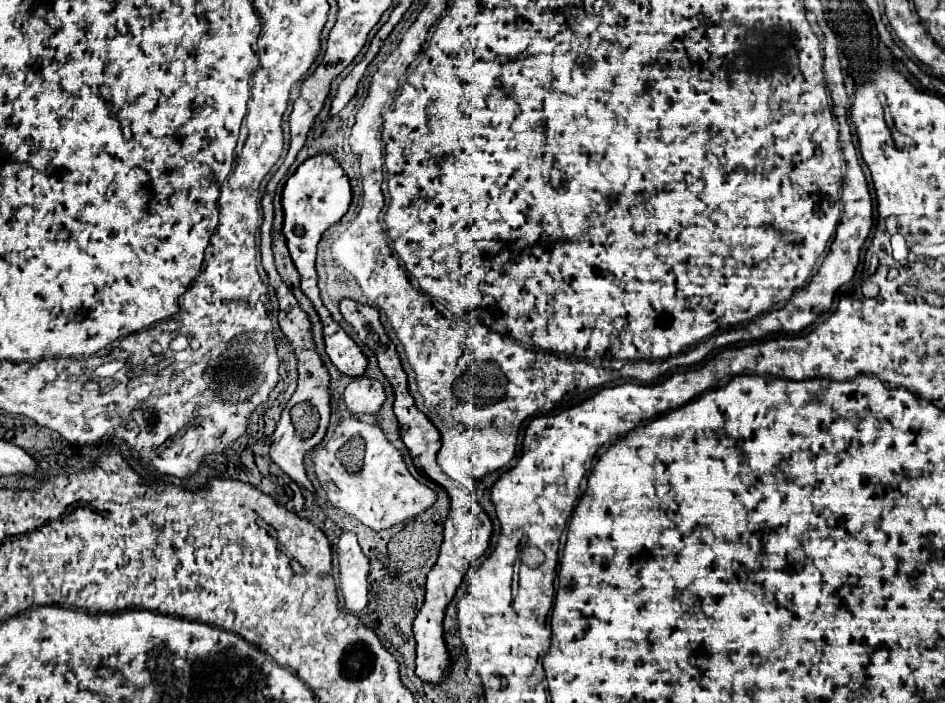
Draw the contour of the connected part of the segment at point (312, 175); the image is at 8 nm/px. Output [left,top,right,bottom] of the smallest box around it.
[282,155,352,277]

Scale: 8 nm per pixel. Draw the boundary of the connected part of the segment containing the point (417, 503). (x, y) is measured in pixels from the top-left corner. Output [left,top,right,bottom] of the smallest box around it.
[312,417,436,531]

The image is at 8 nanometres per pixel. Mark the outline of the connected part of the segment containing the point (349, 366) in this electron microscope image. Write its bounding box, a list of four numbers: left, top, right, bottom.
[318,307,368,377]

